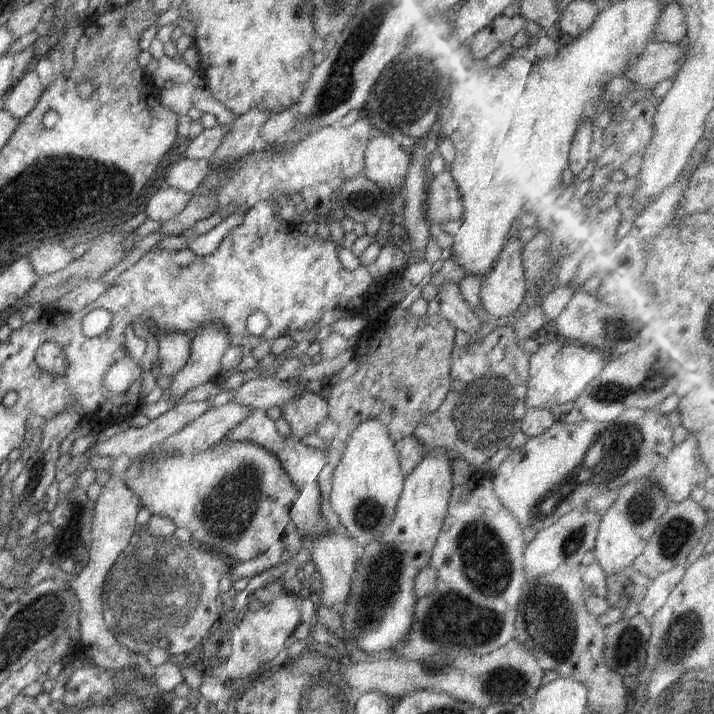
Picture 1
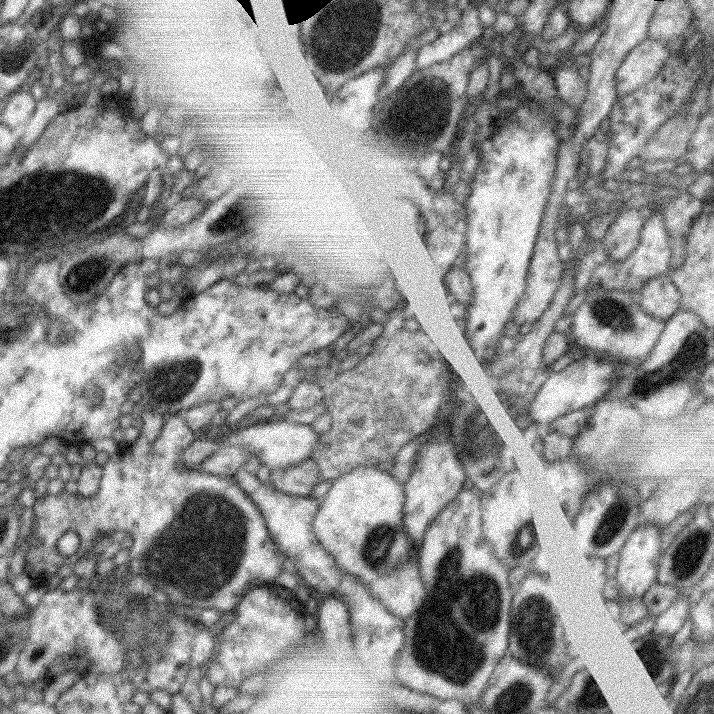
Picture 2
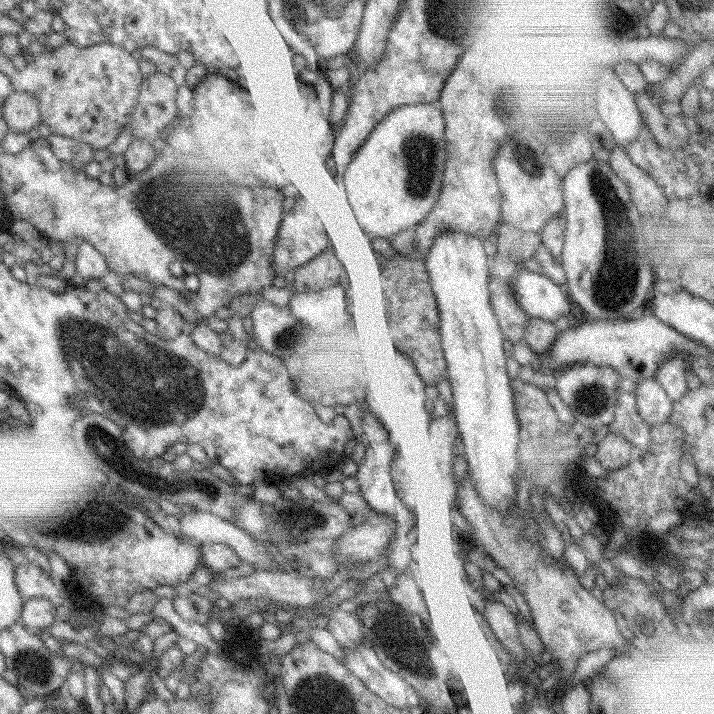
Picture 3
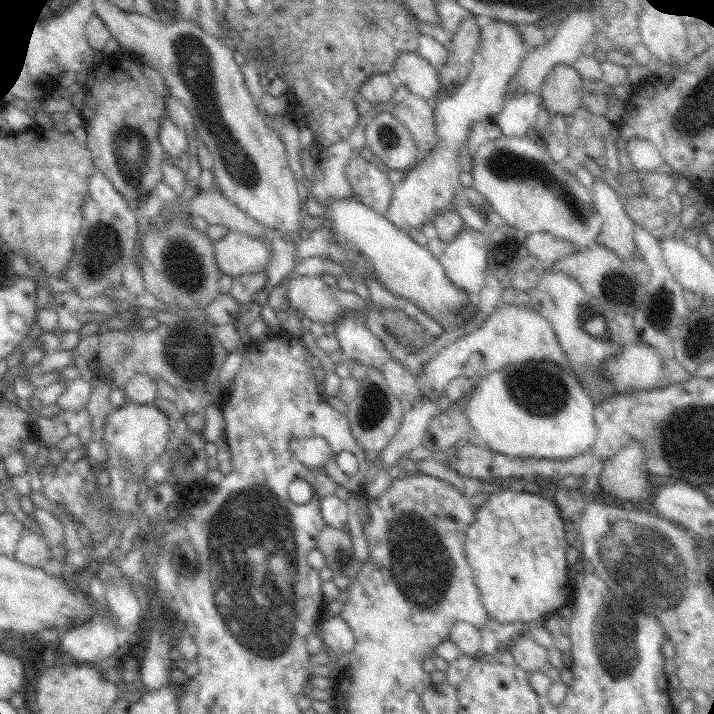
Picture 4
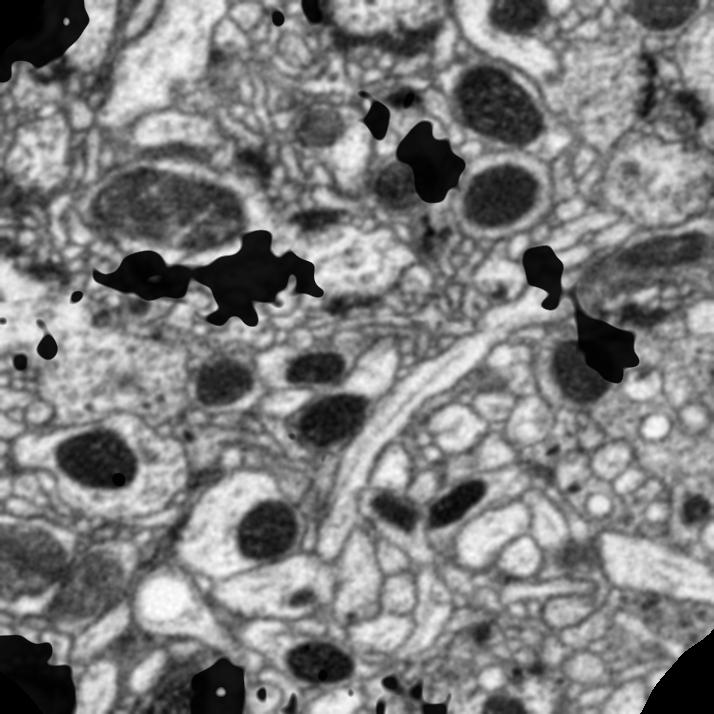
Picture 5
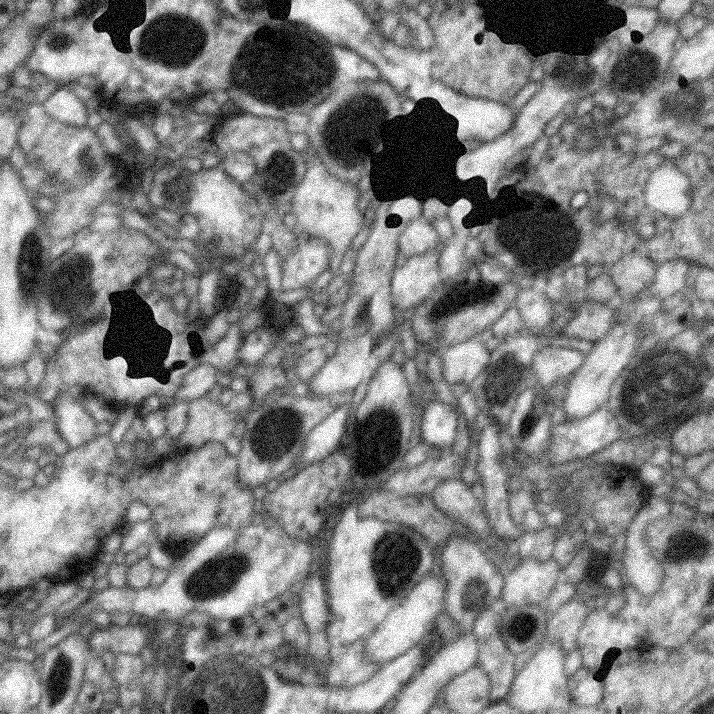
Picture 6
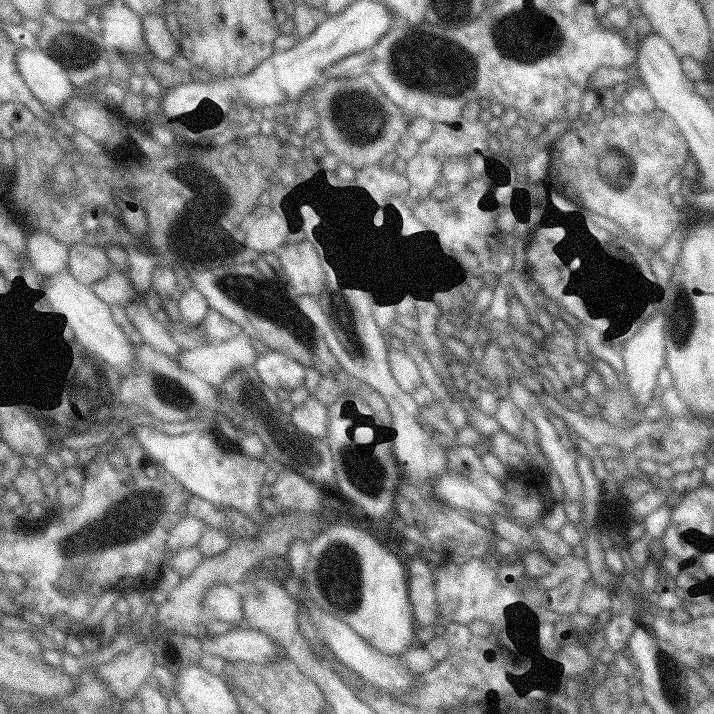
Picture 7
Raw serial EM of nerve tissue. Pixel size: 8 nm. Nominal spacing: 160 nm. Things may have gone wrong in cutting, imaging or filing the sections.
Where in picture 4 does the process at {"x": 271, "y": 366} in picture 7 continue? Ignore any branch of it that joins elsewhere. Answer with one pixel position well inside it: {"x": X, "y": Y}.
{"x": 424, "y": 196}

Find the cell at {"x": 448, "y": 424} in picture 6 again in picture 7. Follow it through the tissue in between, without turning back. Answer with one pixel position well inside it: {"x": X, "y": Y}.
{"x": 313, "y": 418}

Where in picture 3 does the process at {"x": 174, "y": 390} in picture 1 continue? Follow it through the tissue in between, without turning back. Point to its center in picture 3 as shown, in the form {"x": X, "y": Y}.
{"x": 181, "y": 209}

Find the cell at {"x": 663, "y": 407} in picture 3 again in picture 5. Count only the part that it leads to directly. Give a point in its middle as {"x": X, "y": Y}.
{"x": 611, "y": 457}

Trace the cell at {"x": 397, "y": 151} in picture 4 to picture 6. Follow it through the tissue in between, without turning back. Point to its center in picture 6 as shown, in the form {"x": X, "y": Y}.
{"x": 534, "y": 309}

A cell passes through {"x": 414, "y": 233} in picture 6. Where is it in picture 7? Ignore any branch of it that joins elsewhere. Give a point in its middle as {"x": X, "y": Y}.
{"x": 273, "y": 230}

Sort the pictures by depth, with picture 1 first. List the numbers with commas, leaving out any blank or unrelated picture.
1, 2, 3, 4, 5, 6, 7

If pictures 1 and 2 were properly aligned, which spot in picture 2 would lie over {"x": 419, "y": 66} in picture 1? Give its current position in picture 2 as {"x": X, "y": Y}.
{"x": 428, "y": 99}

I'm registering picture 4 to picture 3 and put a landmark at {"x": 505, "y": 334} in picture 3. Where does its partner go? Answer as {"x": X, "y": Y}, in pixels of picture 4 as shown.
{"x": 421, "y": 235}

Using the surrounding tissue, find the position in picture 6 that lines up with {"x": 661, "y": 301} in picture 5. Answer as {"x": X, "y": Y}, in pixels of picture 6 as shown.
{"x": 549, "y": 152}

